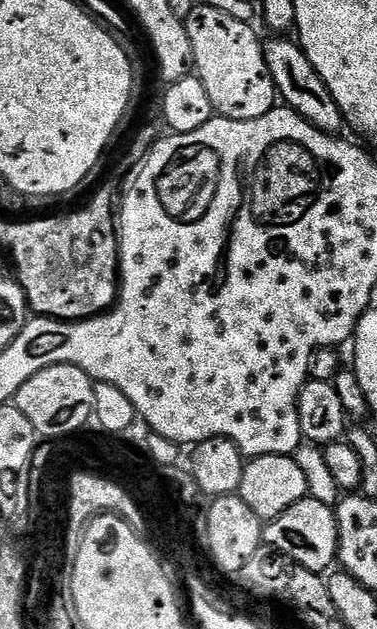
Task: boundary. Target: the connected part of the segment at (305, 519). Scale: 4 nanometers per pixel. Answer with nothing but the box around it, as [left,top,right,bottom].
[262,495,338,574]

